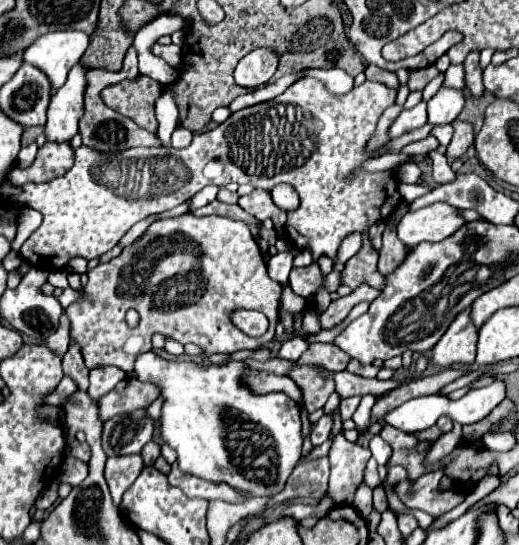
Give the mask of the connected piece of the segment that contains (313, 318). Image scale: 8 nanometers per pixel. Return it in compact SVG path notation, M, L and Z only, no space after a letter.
M305 311L305 314L303 315L303 324L302 328L299 332L294 332L293 335L303 335L306 336L308 334L316 334L320 332L321 326L319 322L319 314L313 313L313 311Z

